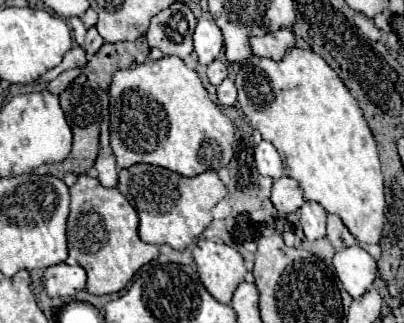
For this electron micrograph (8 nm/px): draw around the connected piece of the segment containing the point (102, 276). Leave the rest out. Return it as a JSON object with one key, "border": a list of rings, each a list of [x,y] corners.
{"border":[[[80,175],[78,183],[70,187],[72,203],[70,203],[70,217],[68,217],[68,265],[80,265],[88,273],[86,291],[92,295],[104,293],[118,293],[122,291],[134,273],[158,257],[158,247],[148,245],[138,237],[138,215],[136,209],[128,203],[128,199],[118,189],[108,189],[100,185],[98,179],[90,175]]]}

